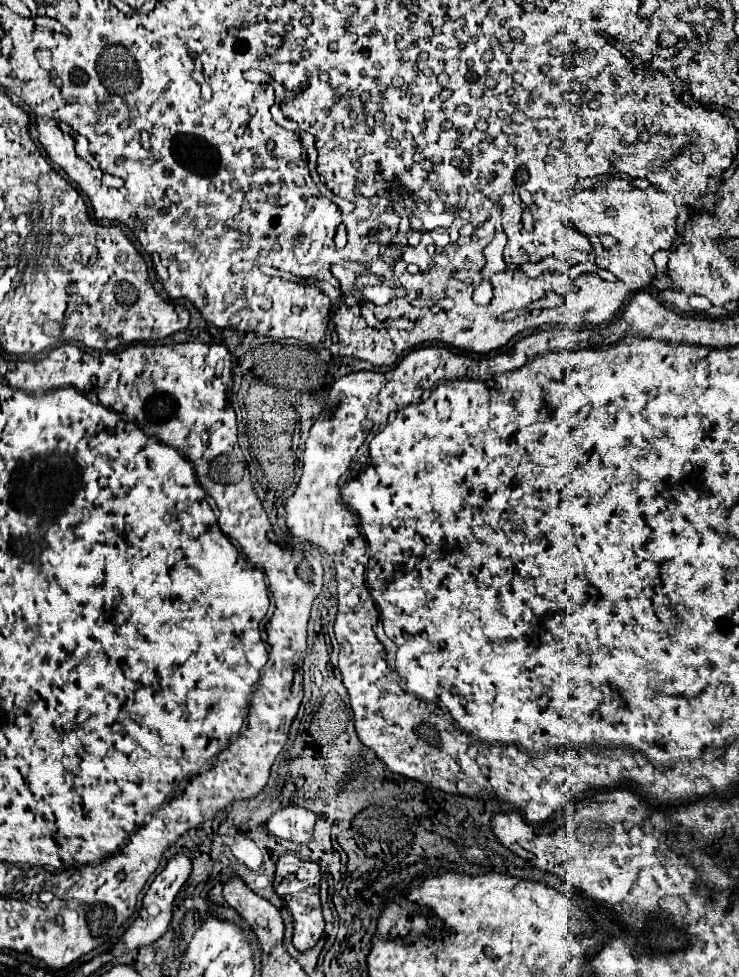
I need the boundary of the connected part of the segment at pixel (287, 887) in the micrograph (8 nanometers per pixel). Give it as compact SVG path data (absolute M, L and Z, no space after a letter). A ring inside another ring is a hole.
M286 854L278 860L276 864L276 878L274 878L274 892L282 896L286 906L292 912L294 918L294 948L304 952L310 950L322 936L324 932L324 918L322 918L322 908L320 908L320 896L318 896L318 886L320 884L320 868L314 862L300 860L294 854ZM288 874L294 874L294 878L286 878Z

